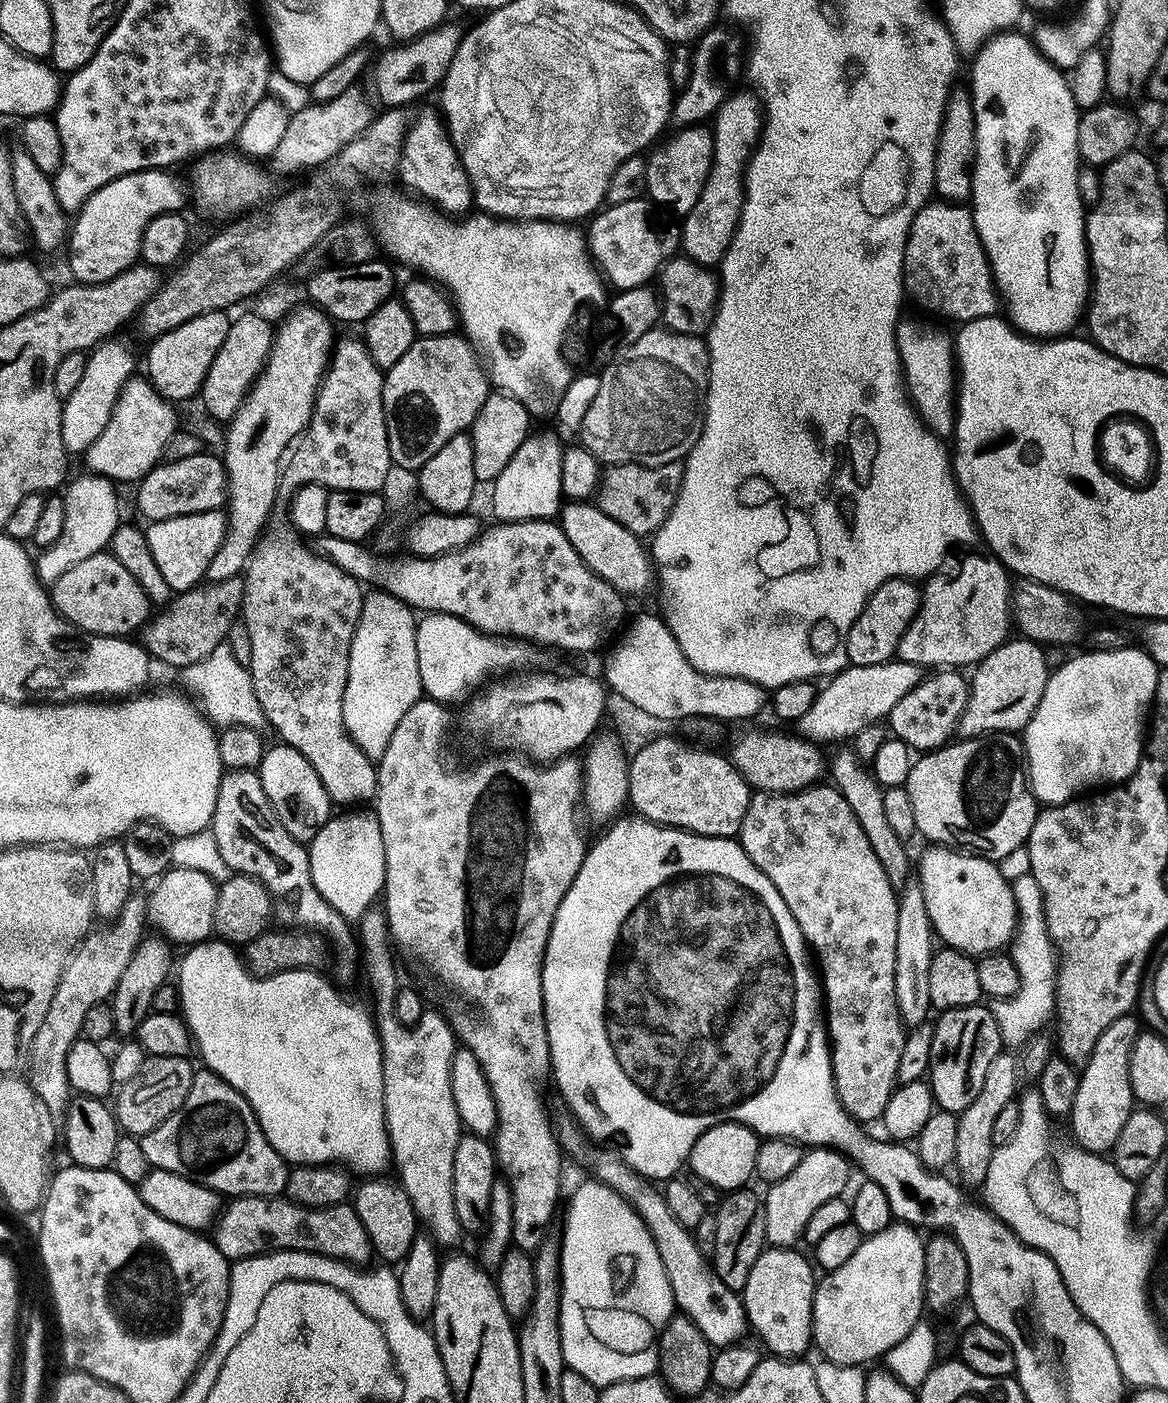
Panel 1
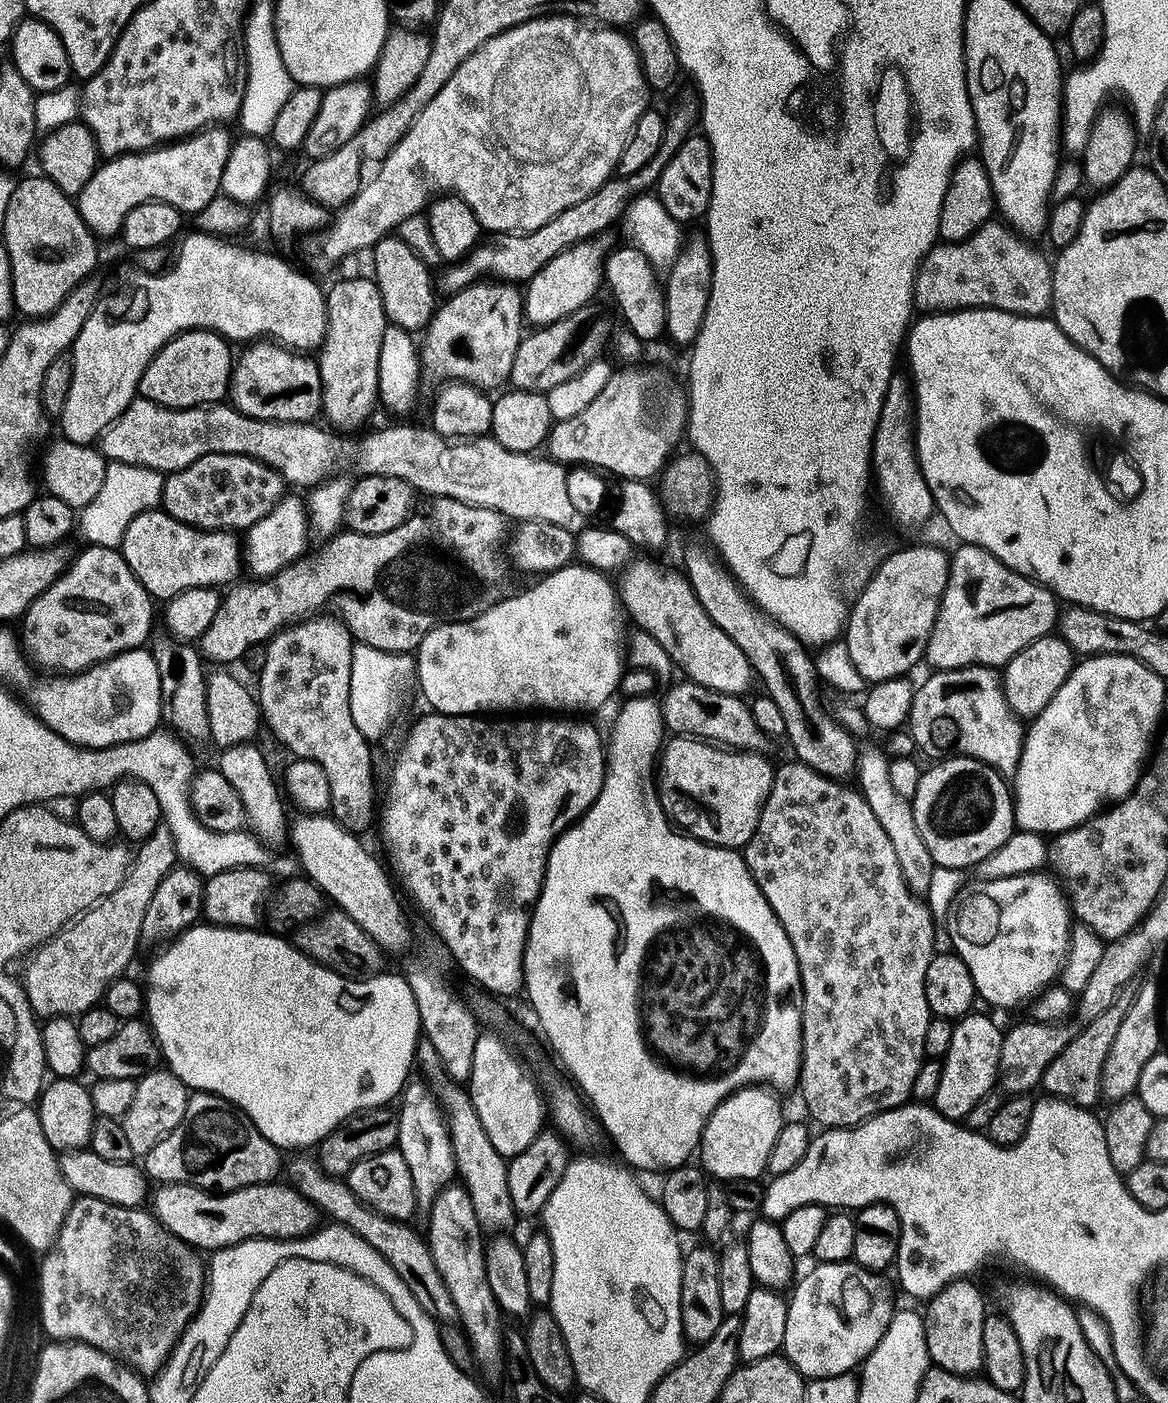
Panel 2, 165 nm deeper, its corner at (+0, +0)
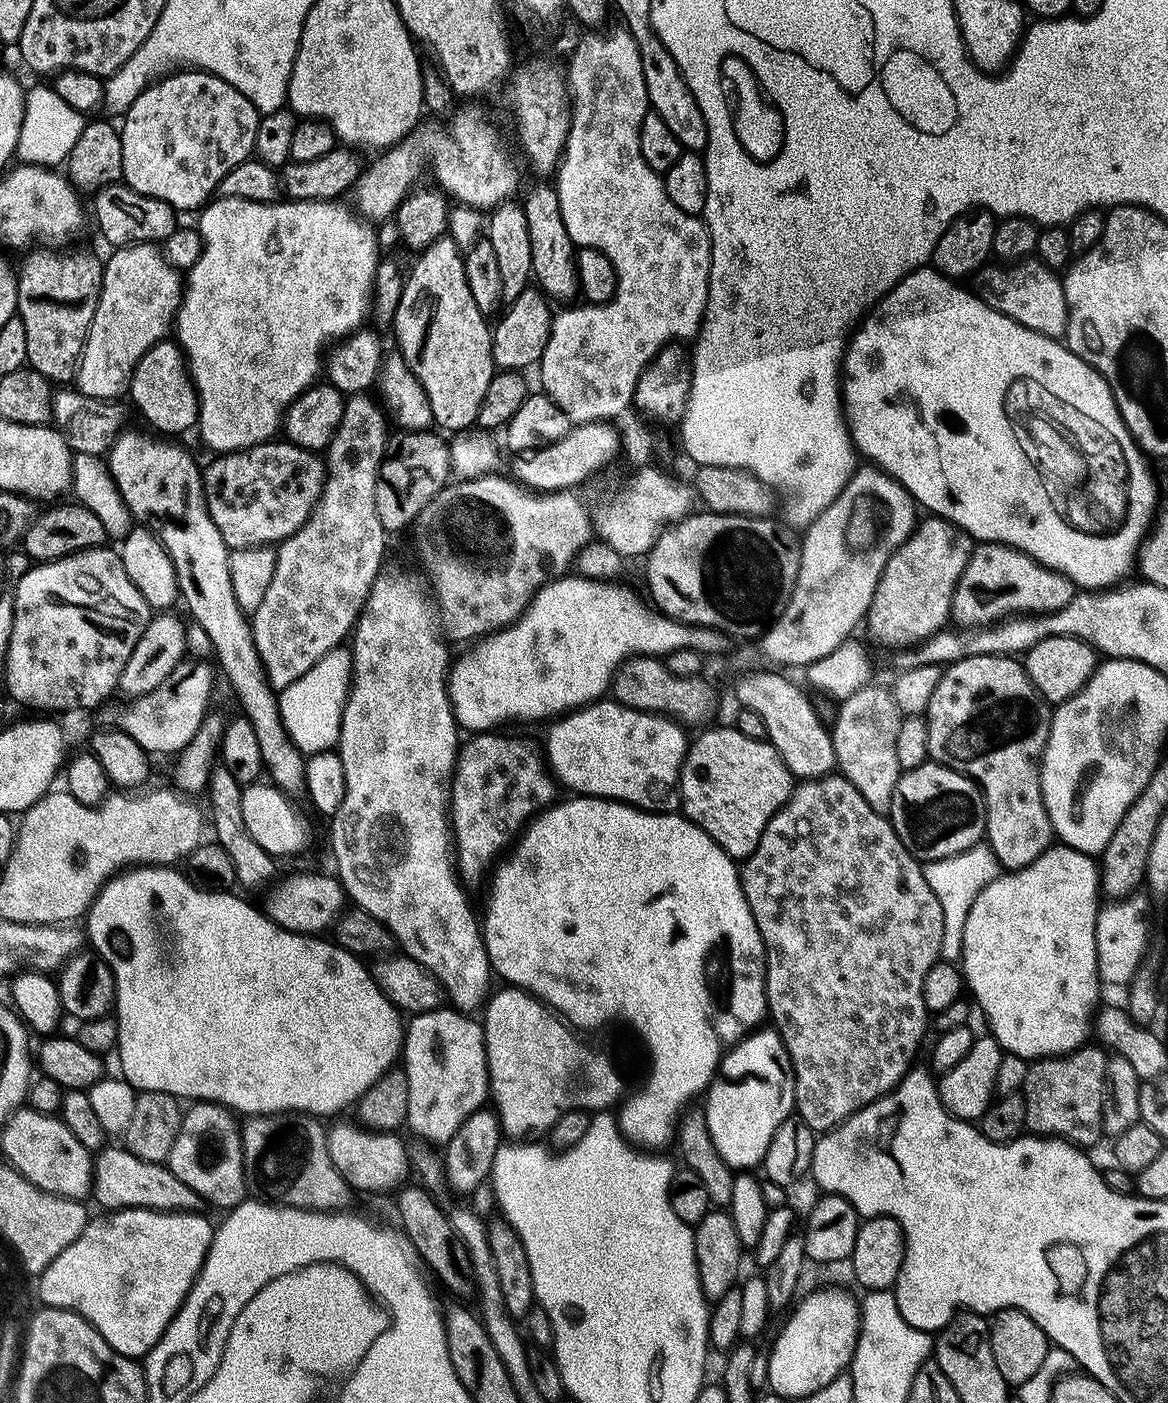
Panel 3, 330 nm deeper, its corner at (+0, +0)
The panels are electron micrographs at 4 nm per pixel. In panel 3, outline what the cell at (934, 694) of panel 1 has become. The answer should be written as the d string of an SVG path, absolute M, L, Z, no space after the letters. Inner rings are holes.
M968 656L964 660L947 665L941 671L938 686L934 686L934 694L930 694L930 702L926 713L928 722L928 729L926 730L928 760L942 764L945 768L952 768L955 772L968 776L980 785L980 790L984 793L984 804L988 807L988 813L986 814L986 844L992 848L1001 869L1004 870L1024 868L1030 862L1034 862L1034 858L1038 858L1045 850L1053 847L1054 844L1052 823L1050 822L1050 814L1046 810L1046 802L1042 798L1042 782L1040 781L1040 760L1044 756L1046 742L1050 738L1053 711L1053 705L1044 699L1043 694L1034 686L1034 682L1030 682L1028 671L1024 669L1023 663L1019 659L1010 656Z

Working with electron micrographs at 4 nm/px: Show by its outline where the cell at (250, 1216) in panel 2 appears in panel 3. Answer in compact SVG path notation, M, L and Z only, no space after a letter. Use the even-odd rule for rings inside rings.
M117 1145L106 1146L93 1159L92 1196L105 1211L120 1211L126 1208L154 1209L157 1212L197 1211L202 1204L200 1196L188 1186L167 1165L146 1163L144 1159Z

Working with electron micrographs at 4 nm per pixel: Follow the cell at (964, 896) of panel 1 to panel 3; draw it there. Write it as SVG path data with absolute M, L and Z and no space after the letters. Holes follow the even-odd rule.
M1062 843L1048 848L1038 858L1034 858L1034 862L1030 862L1024 868L1008 870L998 875L974 898L973 905L970 906L969 913L966 915L962 957L963 979L966 981L967 991L972 991L971 999L973 1001L976 999L980 1003L980 1008L984 1011L985 1018L988 1019L987 1031L999 1042L1005 1052L1018 1054L1024 1060L1031 1062L1054 1056L1064 1056L1089 1043L1090 1037L1093 1035L1093 1019L1098 1011L1098 1005L1101 1003L1102 981L1096 961L1096 913L1100 911L1101 907L1102 889L1097 861L1085 852L1079 852Z

